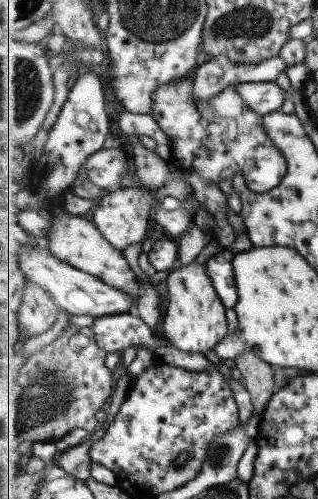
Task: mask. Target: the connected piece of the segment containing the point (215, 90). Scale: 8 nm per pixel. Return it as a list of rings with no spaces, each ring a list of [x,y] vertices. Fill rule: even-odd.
[[[217,55],[203,59],[199,67],[194,71],[195,76],[195,100],[209,100],[228,86],[236,86],[240,83],[258,81],[276,81],[287,68],[286,60],[278,55],[273,58],[262,60],[260,63],[243,64],[236,63],[225,55]]]

